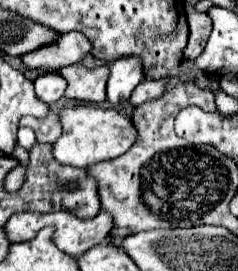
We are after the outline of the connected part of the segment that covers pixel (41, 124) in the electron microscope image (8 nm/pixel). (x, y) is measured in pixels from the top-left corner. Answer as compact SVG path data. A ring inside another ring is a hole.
M55 110L43 120L37 120L33 116L25 116L25 118L21 118L21 126L33 128L35 136L37 136L37 142L53 144L61 136L61 122L59 122L59 116L57 116Z

